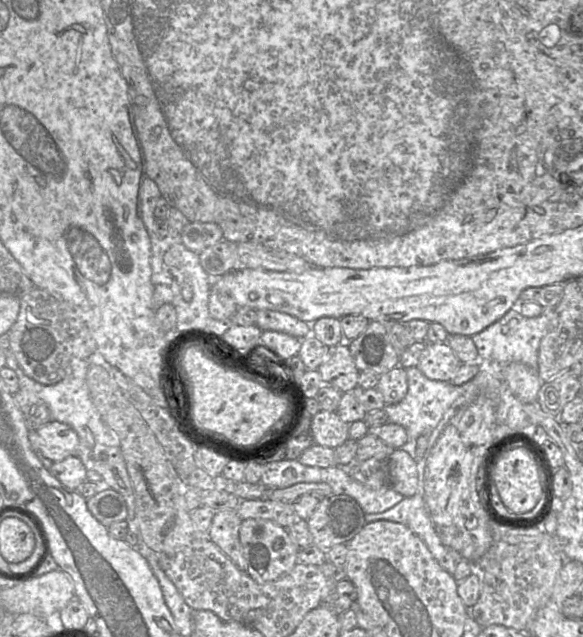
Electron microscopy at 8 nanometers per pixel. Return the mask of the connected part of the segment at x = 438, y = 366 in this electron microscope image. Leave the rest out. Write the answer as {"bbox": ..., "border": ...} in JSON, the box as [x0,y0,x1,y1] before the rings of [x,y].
{"bbox":[417,343,462,381],"border":[[[424,343],[417,368],[429,379],[450,381],[462,362],[446,343]]]}

